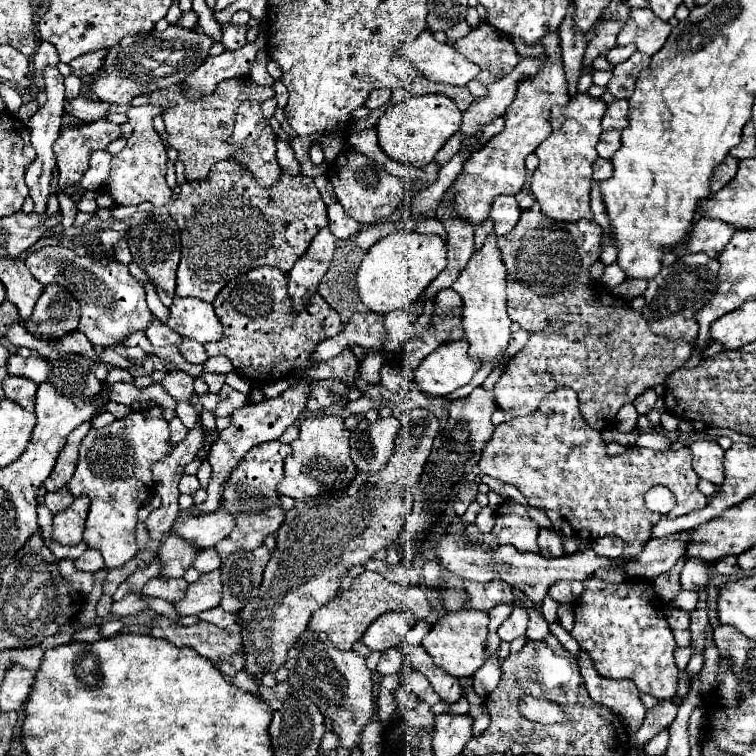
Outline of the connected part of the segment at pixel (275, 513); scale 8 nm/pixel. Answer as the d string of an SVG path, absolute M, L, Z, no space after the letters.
M280 441L260 443L260 445L252 447L242 457L238 467L234 469L230 481L226 483L222 505L230 513L234 513L236 527L226 539L222 539L216 545L216 551L222 559L234 551L250 551L250 549L258 547L266 535L278 531L284 511L280 507L280 497L276 493L276 485L282 481L282 465L290 453L292 453L292 447L284 445Z

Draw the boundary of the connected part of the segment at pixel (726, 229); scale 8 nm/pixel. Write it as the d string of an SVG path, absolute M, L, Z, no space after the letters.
M702 217L698 219L698 223L694 223L694 229L686 239L686 247L692 253L704 251L704 253L710 253L710 257L716 257L728 245L734 233L738 233L736 227L718 219Z

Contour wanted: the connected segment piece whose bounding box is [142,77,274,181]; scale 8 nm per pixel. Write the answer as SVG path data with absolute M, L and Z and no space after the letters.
M238 77L220 81L210 95L198 99L186 93L184 83L176 83L170 89L146 95L142 103L154 103L162 107L162 119L166 123L166 141L178 151L178 159L184 165L186 181L204 181L214 163L230 159L234 155L236 147L230 145L230 137L234 131L236 109L242 105L242 101L266 101L272 97L272 87L260 87L250 77Z

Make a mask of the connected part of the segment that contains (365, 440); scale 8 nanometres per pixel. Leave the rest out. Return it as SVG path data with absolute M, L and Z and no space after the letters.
M380 417L378 421L360 419L360 423L354 429L350 429L350 457L352 457L354 465L362 471L378 471L392 453L394 435L396 435L398 427L400 427L400 423L396 417Z

